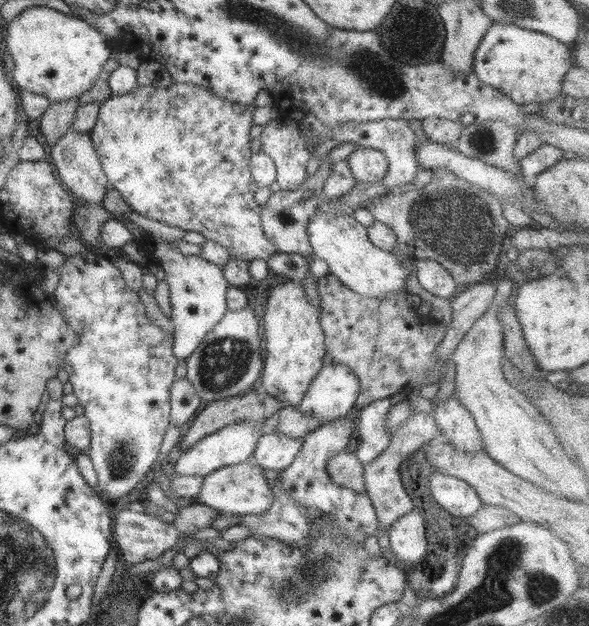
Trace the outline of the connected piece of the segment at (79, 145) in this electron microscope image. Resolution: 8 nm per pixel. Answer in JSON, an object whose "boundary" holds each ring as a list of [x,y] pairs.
{"boundary":[[[73,127],[61,136],[57,143],[51,147],[51,161],[55,163],[61,181],[67,186],[69,192],[74,195],[77,202],[87,204],[102,204],[109,180],[103,171],[99,155],[95,151],[91,136],[87,132],[77,132]]]}

